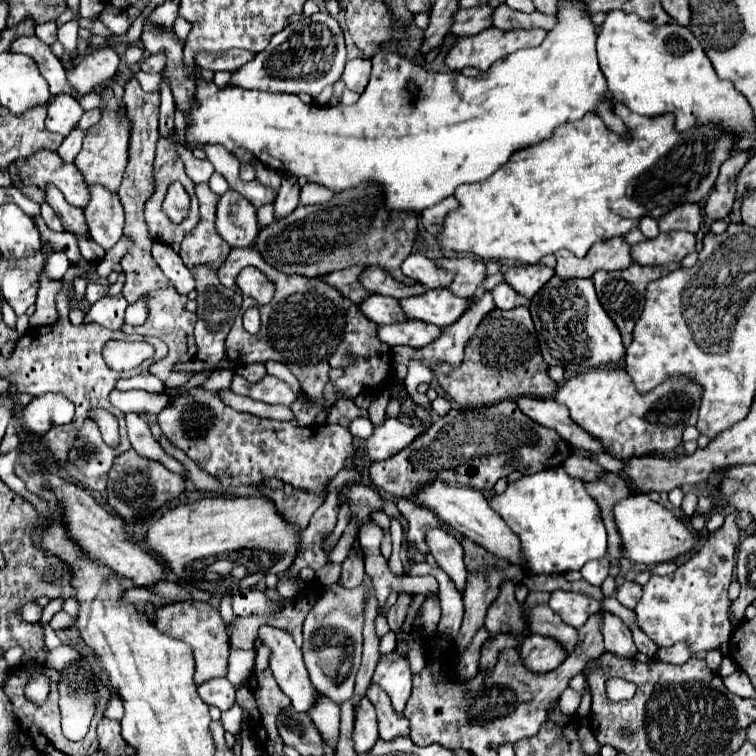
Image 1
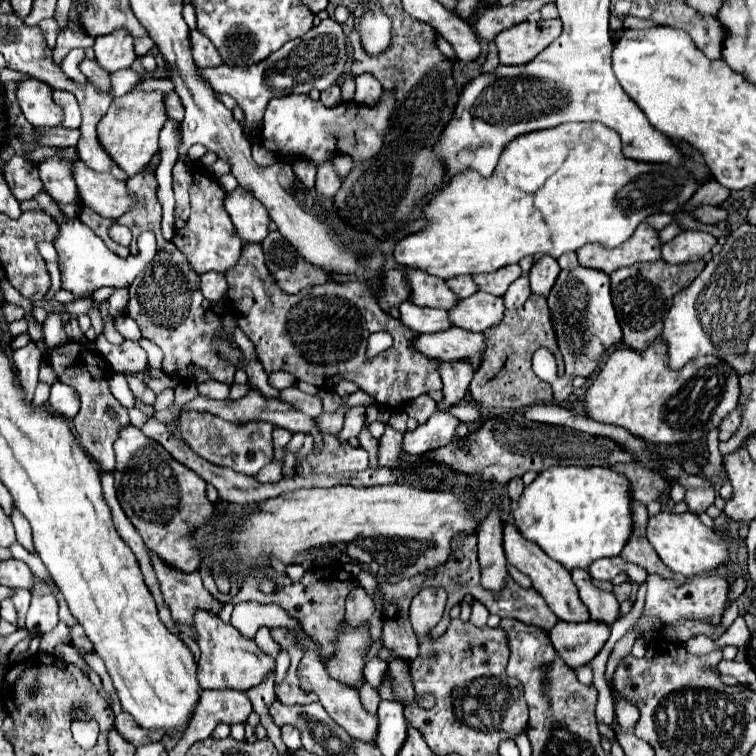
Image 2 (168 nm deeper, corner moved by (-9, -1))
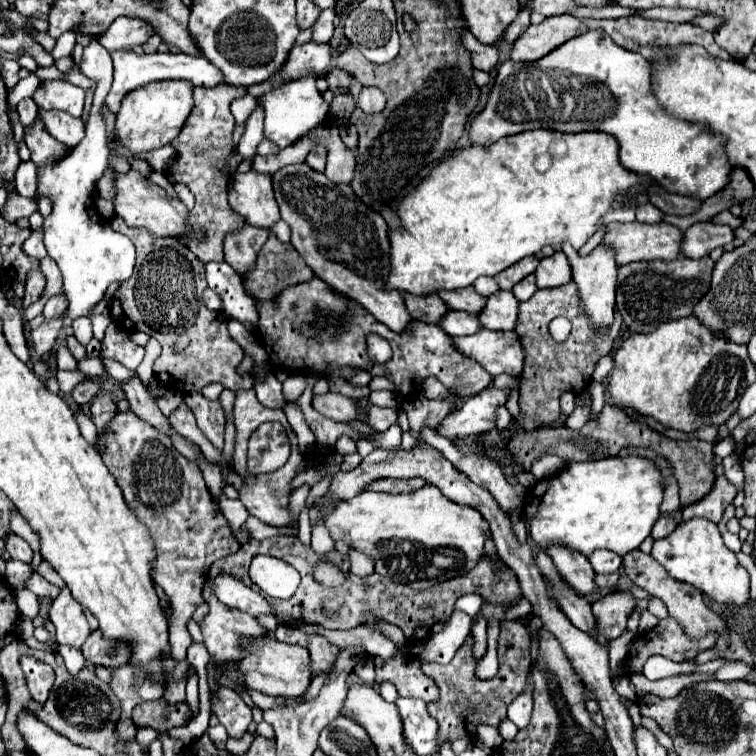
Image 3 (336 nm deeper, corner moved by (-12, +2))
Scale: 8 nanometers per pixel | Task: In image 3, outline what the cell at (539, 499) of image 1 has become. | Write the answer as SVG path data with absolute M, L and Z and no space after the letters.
M630 454L570 462L560 474L546 482L546 492L534 500L534 510L528 512L530 536L542 548L562 544L584 556L590 556L598 548L606 548L624 556L650 536L652 526L660 518L662 498L662 474L648 458Z

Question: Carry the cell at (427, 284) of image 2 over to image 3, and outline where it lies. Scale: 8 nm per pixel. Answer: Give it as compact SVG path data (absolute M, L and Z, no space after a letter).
M472 286L452 290L452 292L440 292L440 298L452 308L452 310L466 310L470 314L478 314L484 310L484 296L476 294Z

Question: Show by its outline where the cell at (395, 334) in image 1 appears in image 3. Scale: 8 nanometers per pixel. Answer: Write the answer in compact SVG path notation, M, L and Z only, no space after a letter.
M480 330L474 336L454 338L454 344L468 358L480 362L492 376L520 376L524 368L524 348L516 332Z

